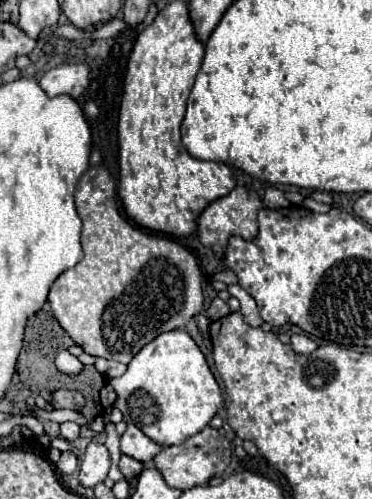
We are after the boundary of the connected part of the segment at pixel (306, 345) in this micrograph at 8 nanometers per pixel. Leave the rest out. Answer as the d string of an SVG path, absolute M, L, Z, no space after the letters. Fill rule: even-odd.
M293 334L293 336L291 336L291 346L293 346L293 350L299 352L299 354L309 354L309 352L313 352L313 340L307 338L305 334Z

